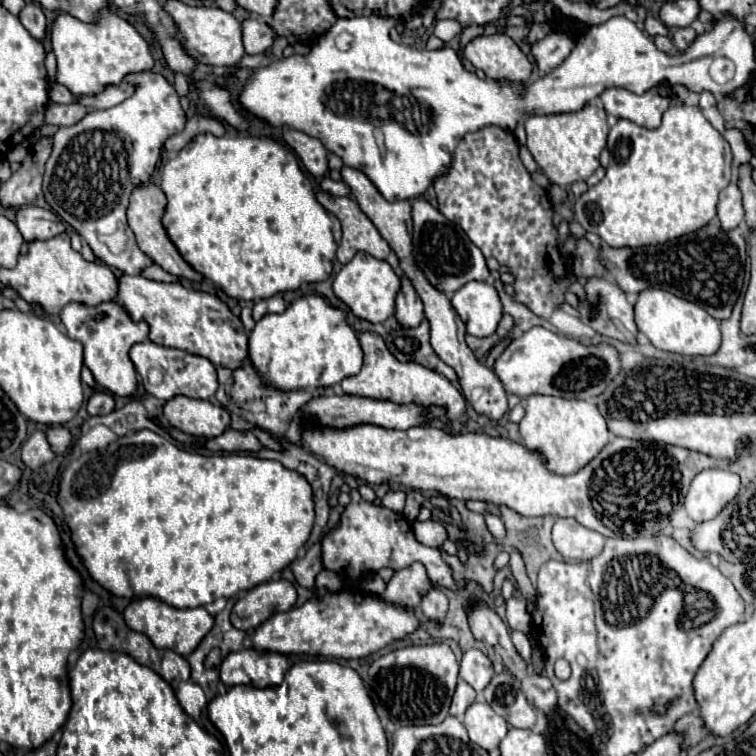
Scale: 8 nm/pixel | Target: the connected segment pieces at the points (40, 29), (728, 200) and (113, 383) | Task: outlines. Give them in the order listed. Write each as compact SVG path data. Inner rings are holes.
M29 2L29 4L21 10L19 20L21 20L21 24L27 28L27 32L29 32L35 40L39 40L39 42L45 40L47 20L45 20L45 14L43 14L43 10L41 10L39 4Z
M731 182L721 194L717 204L717 218L721 222L721 230L733 230L743 220L743 206L741 206L741 194L735 182Z
M71 302L63 308L61 320L67 328L67 334L83 344L85 366L91 370L95 382L115 396L131 396L137 388L137 372L133 362L129 360L129 348L147 338L149 326L145 322L135 324L127 316L127 312L115 302L103 302L95 308Z

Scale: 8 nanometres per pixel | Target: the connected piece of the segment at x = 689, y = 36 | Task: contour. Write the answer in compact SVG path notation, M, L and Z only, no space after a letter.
M685 26L685 28L673 30L671 40L673 40L673 44L677 46L677 50L685 50L685 48L695 40L695 36L697 36L697 32L695 32L691 26Z

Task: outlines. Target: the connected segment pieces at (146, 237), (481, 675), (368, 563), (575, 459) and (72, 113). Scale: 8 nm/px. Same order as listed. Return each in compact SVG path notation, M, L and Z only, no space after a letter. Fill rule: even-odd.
M151 180L147 184L141 184L141 186L135 186L135 190L131 192L131 200L129 200L129 208L127 208L127 220L129 220L129 228L133 230L135 238L137 238L137 244L139 248L155 262L159 264L163 270L175 274L175 276L181 276L181 278L187 278L191 282L201 282L201 276L181 258L181 254L177 252L177 248L173 246L173 242L169 240L165 228L161 226L161 216L163 216L163 210L165 210L165 194L163 190L153 184Z
M467 650L459 666L459 678L465 680L479 696L493 676L491 660L481 650Z
M351 490L351 502L341 516L339 528L329 530L323 536L321 546L323 546L323 566L335 572L343 572L349 578L361 578L365 572L373 572L383 566L399 570L413 562L421 562L427 568L427 574L435 586L451 590L457 588L451 578L451 568L443 562L439 550L417 542L411 524L403 514L365 502L357 490Z
M531 396L527 400L525 418L519 422L521 440L531 450L545 458L547 470L559 476L569 476L587 466L609 442L609 428L595 404L585 400L565 400L551 396Z
M49 104L45 112L45 122L47 124L57 124L57 126L73 126L79 122L89 110L83 104Z

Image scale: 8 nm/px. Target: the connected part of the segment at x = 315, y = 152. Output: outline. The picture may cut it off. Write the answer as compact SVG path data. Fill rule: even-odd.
M283 128L283 140L289 148L293 148L293 152L301 158L303 166L313 176L325 176L325 172L327 172L327 150L317 138L311 138L311 136L307 136L299 130L293 130L293 128Z

